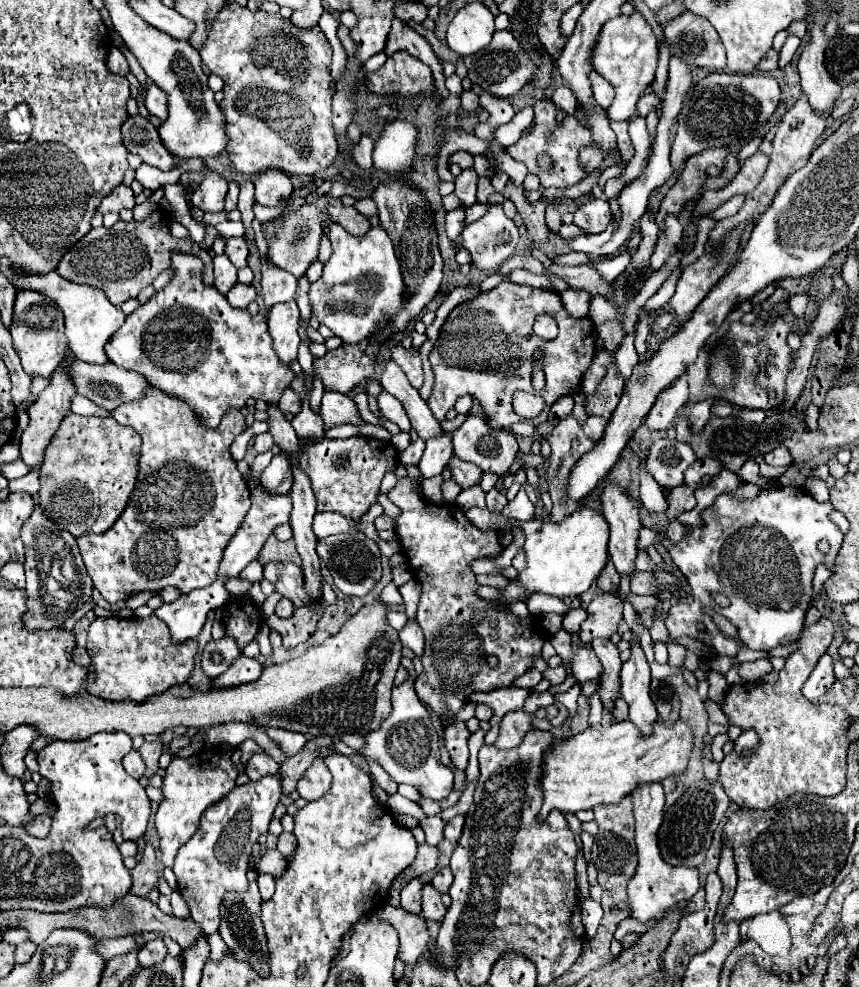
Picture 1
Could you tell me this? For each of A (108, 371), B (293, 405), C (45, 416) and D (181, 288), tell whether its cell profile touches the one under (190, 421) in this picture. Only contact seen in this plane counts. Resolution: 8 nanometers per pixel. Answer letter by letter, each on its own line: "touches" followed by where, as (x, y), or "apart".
A: touches (131, 401)
B: apart
C: apart
D: touches (193, 409)

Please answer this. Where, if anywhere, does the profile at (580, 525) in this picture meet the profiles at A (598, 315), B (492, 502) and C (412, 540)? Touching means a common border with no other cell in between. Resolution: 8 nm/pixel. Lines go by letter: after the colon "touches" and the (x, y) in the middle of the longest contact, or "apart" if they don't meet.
A: apart
B: touches (493, 511)
C: touches (477, 526)

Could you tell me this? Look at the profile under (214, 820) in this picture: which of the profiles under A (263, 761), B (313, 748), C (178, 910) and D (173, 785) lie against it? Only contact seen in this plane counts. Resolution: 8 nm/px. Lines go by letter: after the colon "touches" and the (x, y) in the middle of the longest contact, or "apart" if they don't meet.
A: touches (264, 775)
B: touches (282, 782)
C: touches (185, 903)
D: touches (198, 823)

